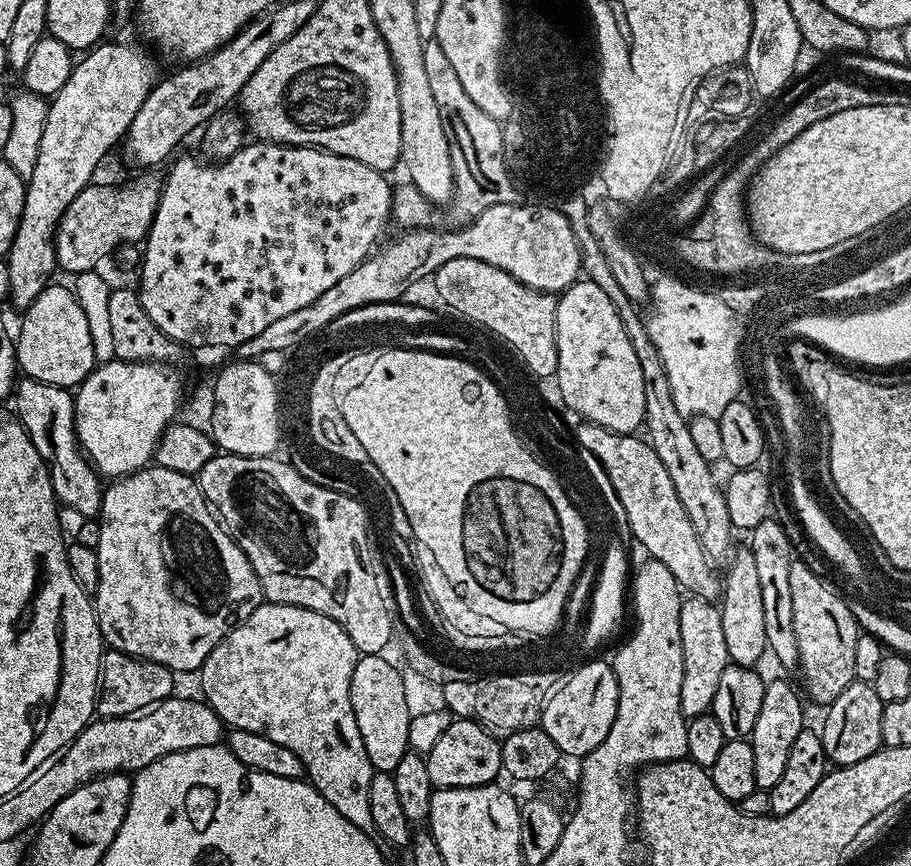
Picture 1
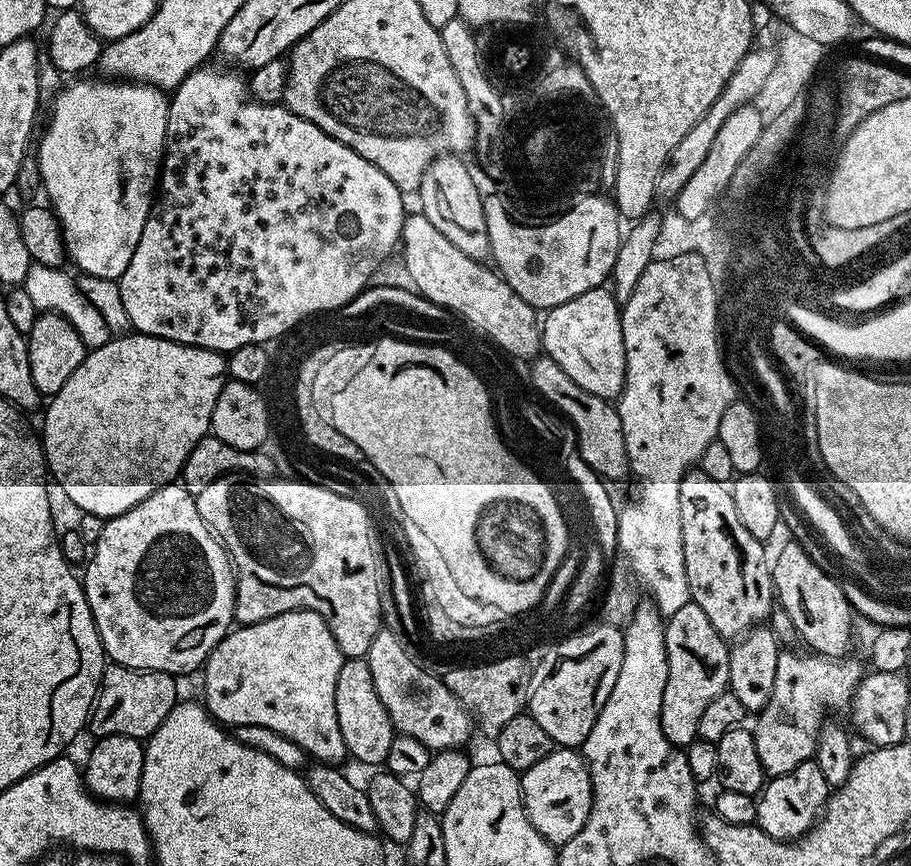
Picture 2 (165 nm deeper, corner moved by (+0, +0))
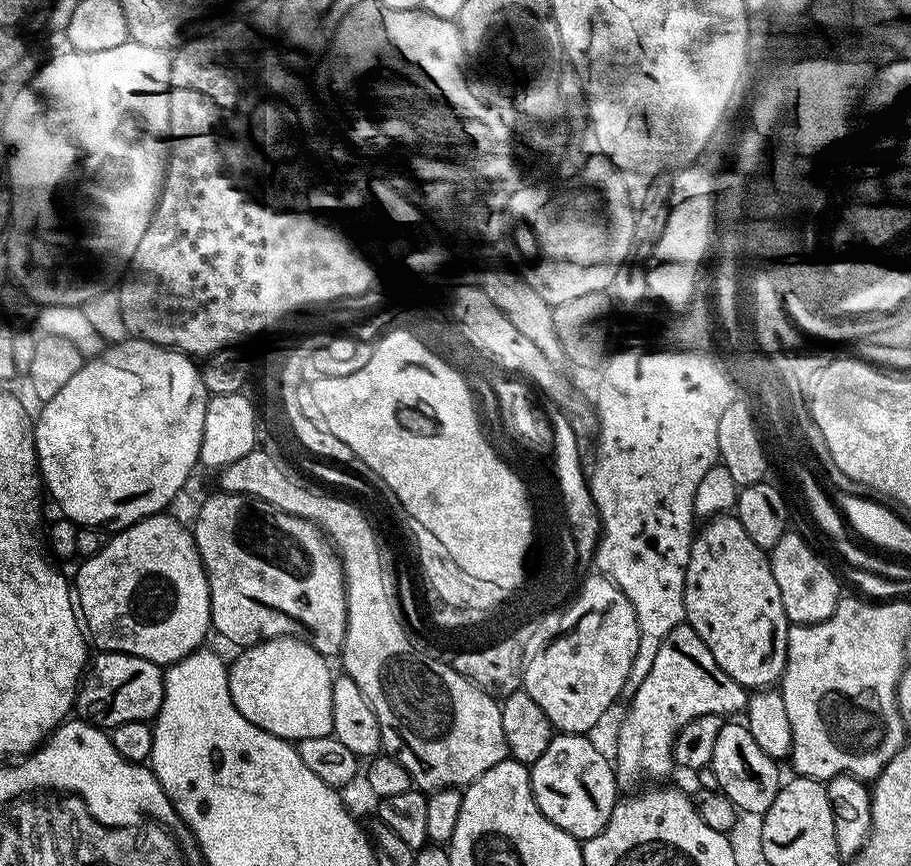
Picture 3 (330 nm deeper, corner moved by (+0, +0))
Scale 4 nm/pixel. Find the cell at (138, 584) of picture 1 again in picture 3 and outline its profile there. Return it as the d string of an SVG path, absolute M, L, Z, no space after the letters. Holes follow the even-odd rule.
M157 514L154 516L148 516L144 520L140 520L139 522L137 522L137 524L130 525L129 528L119 529L119 531L117 531L115 535L113 535L116 537L113 538L112 536L111 538L108 538L102 548L96 552L96 555L87 557L87 559L83 561L82 564L84 565L82 565L81 568L76 572L76 580L74 576L74 596L78 601L78 612L82 617L83 627L86 629L87 635L90 637L91 643L95 645L95 647L101 652L125 652L126 654L130 654L131 656L146 658L147 660L149 660L150 662L154 662L155 664L167 666L170 664L176 664L182 658L186 658L191 652L197 651L197 649L199 649L201 645L203 645L200 643L202 643L203 640L207 638L208 632L210 636L210 629L212 628L212 611L210 610L210 586L208 585L208 575L206 574L206 570L204 569L204 563L202 562L202 558L198 554L198 550L196 549L196 537L191 531L189 531L189 529L187 532L187 530L184 529L183 526L180 525L174 517L168 515L169 514Z

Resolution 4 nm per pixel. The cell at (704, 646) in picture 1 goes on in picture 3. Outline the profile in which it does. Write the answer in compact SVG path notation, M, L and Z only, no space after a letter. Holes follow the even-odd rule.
M688 623L674 626L666 638L662 638L662 646L658 646L658 655L654 657L654 666L650 666L650 674L642 678L642 682L631 693L632 705L616 732L616 756L614 767L616 769L617 785L636 784L643 776L649 776L649 781L660 782L663 776L674 772L672 748L676 745L676 736L694 718L702 718L706 714L714 714L721 718L728 718L731 712L743 713L748 707L749 693L718 662L714 662L714 654L706 650L706 642L698 638L698 634Z

